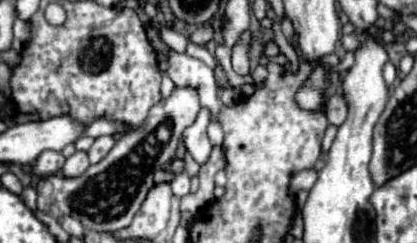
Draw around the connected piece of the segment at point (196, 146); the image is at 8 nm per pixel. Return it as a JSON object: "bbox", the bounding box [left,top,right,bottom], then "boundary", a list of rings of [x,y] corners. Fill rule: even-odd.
{"bbox":[182,107,212,165],"boundary":[[[202,107],[196,121],[194,121],[194,129],[186,129],[182,135],[186,149],[190,151],[190,155],[194,157],[194,161],[198,165],[204,165],[210,157],[210,151],[212,151],[212,145],[206,135],[208,123],[210,123],[210,111],[206,107]]]}

